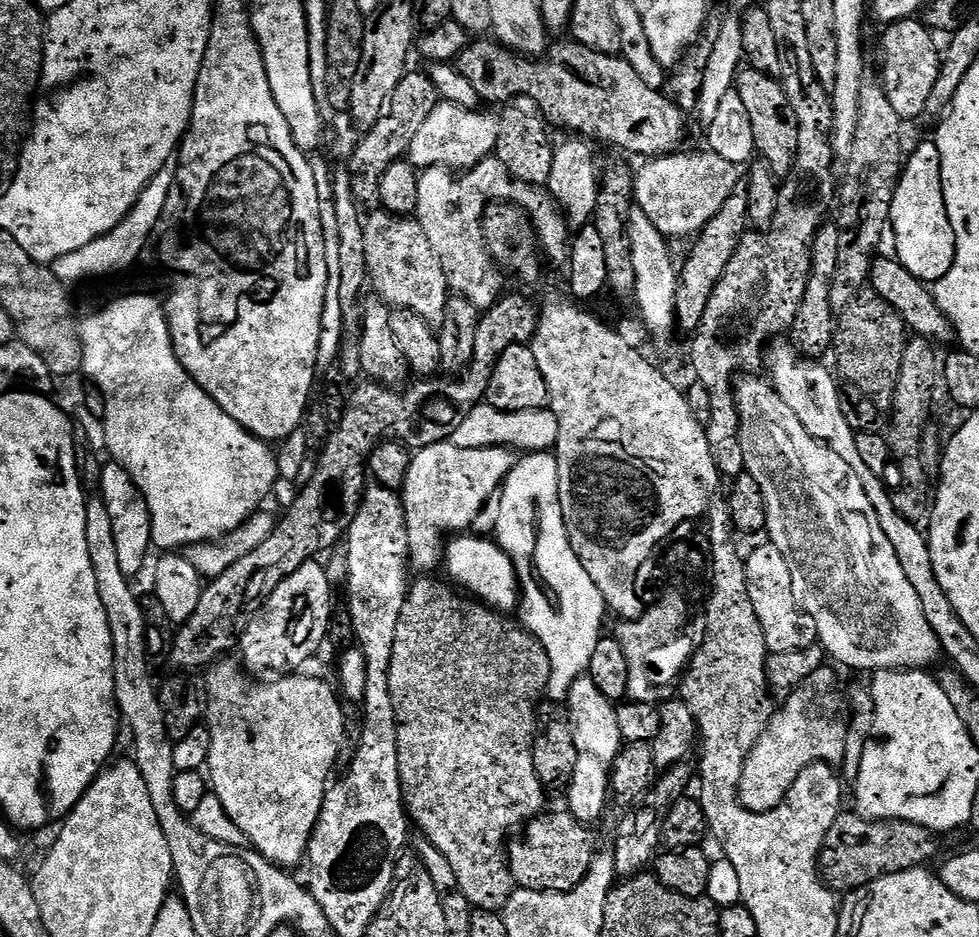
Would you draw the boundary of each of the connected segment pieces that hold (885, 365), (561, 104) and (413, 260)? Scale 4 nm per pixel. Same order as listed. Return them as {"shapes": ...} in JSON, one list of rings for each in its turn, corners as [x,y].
{"shapes":[[[[874,291],[860,292],[839,313],[834,345],[834,357],[836,356],[836,364],[840,367],[841,372],[839,375],[841,377],[844,375],[843,379],[847,383],[862,390],[862,394],[866,394],[866,398],[870,398],[870,402],[874,402],[874,406],[878,406],[881,413],[891,413],[892,399],[898,386],[898,370],[902,370],[902,354],[906,350],[909,339],[910,329],[898,314],[898,310],[894,310],[894,306],[890,306],[890,302],[883,300]]],[[[476,38],[462,49],[454,63],[462,78],[468,79],[470,86],[478,90],[481,101],[488,103],[489,100],[492,104],[508,106],[519,101],[516,100],[519,96],[525,96],[540,107],[539,115],[549,125],[557,124],[560,128],[569,128],[572,134],[579,134],[589,141],[613,144],[616,148],[625,148],[636,156],[644,156],[643,158],[670,156],[683,145],[680,143],[684,140],[686,116],[681,112],[679,104],[669,99],[661,89],[646,86],[646,82],[642,82],[642,77],[634,71],[634,66],[630,66],[630,62],[625,60],[623,55],[611,56],[595,52],[575,42],[567,43],[560,44],[557,48],[555,45],[547,58],[533,58],[505,48],[495,39]]],[[[375,210],[367,213],[364,220],[364,245],[368,263],[370,288],[389,308],[409,308],[414,314],[422,314],[427,324],[439,325],[448,312],[450,289],[426,230],[420,221],[407,216],[396,216],[393,212]]]]}

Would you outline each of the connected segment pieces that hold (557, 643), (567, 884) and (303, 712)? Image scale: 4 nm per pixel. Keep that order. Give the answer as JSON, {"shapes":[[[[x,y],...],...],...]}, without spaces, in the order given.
{"shapes":[[[[551,451],[529,452],[523,455],[510,470],[498,492],[500,509],[490,502],[483,509],[474,525],[479,535],[489,535],[496,527],[494,539],[508,556],[512,557],[512,565],[522,585],[522,623],[533,636],[542,642],[546,654],[550,658],[552,677],[548,683],[547,699],[552,702],[567,701],[568,691],[574,686],[579,676],[585,675],[590,666],[590,658],[594,658],[594,649],[602,639],[600,632],[604,628],[604,612],[606,605],[598,586],[578,562],[578,554],[570,546],[570,538],[566,530],[566,522],[562,518],[562,506],[558,498],[558,462]]],[[[549,811],[528,821],[521,840],[513,839],[508,845],[508,869],[517,889],[535,892],[569,892],[586,878],[598,855],[593,829],[574,818],[571,812]]],[[[221,659],[206,672],[206,727],[212,736],[212,751],[208,754],[206,765],[207,771],[212,771],[210,788],[222,802],[224,813],[232,824],[242,830],[247,843],[271,864],[292,870],[299,860],[305,859],[324,795],[333,779],[332,771],[336,768],[340,747],[344,744],[341,697],[337,689],[332,689],[326,681],[316,676],[300,676],[304,674],[284,674],[273,679],[276,680],[273,684],[259,684],[256,681],[259,679],[253,678],[233,660]]]]}

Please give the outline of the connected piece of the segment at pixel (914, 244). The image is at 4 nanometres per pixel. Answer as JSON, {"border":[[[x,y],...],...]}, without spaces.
{"border":[[[934,142],[928,144],[920,144],[916,149],[907,153],[904,162],[904,171],[900,175],[900,180],[897,182],[897,190],[894,194],[892,214],[890,221],[890,232],[896,235],[896,252],[894,251],[895,259],[902,262],[902,266],[906,266],[906,270],[910,270],[910,274],[914,274],[914,278],[924,281],[925,284],[932,286],[936,281],[946,278],[946,274],[950,274],[950,266],[954,266],[954,258],[956,257],[956,239],[954,238],[954,226],[950,226],[950,218],[946,214],[946,202],[942,194],[942,158],[938,154],[938,146]]]}

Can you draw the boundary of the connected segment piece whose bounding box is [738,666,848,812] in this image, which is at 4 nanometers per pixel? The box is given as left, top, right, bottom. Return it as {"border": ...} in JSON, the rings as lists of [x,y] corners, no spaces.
{"border":[[[825,666],[814,670],[798,690],[794,690],[783,701],[784,709],[777,711],[772,717],[764,736],[757,743],[746,762],[746,768],[741,773],[738,795],[741,802],[752,812],[769,812],[777,808],[788,796],[788,791],[794,786],[796,779],[806,771],[811,764],[825,763],[839,765],[839,760],[848,752],[848,700],[844,697],[844,688],[840,685],[837,669]]]}

